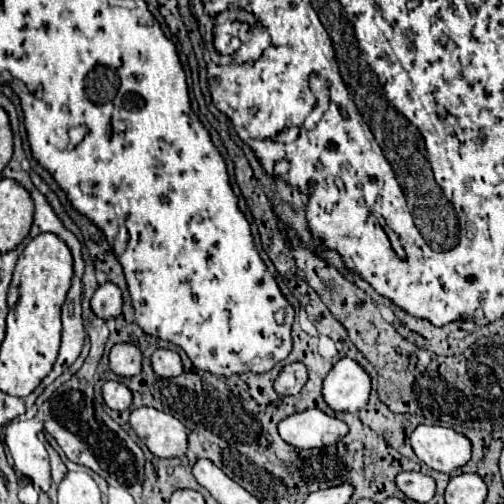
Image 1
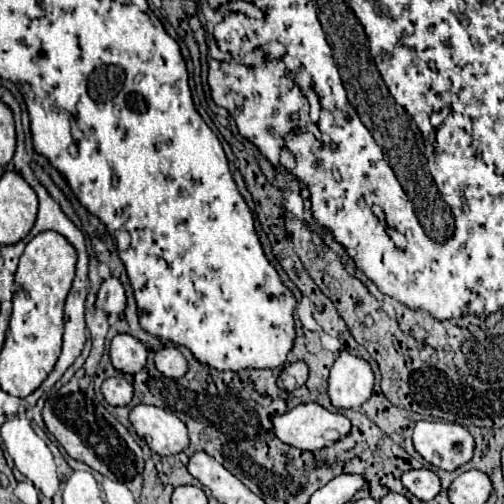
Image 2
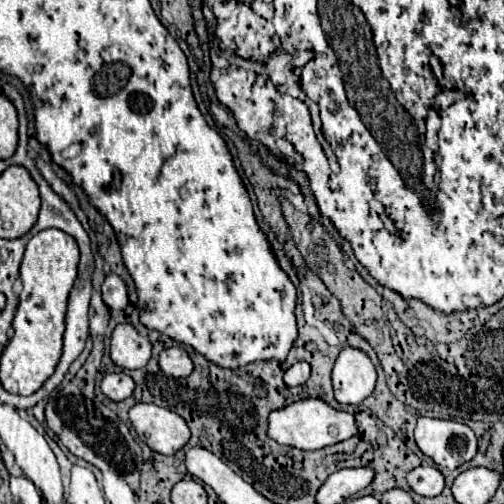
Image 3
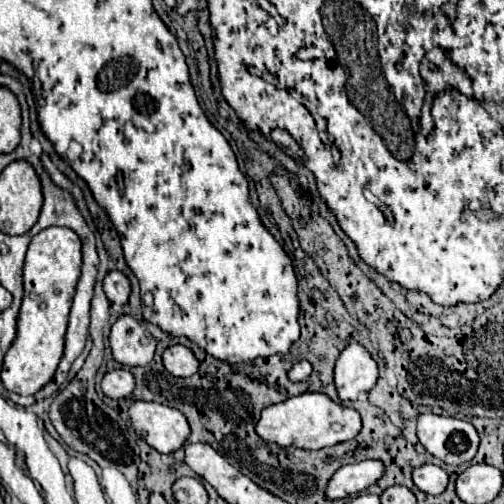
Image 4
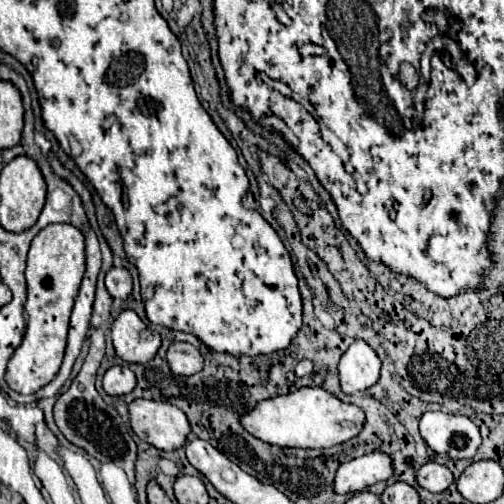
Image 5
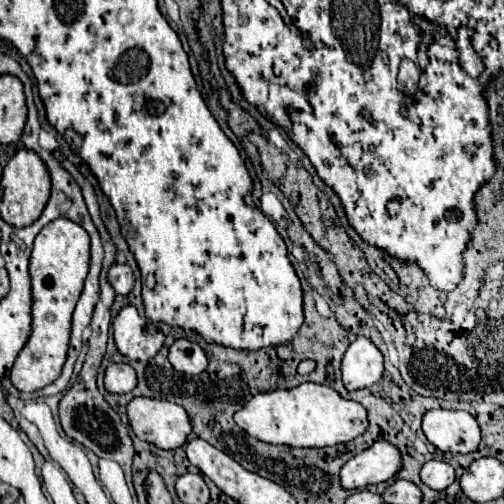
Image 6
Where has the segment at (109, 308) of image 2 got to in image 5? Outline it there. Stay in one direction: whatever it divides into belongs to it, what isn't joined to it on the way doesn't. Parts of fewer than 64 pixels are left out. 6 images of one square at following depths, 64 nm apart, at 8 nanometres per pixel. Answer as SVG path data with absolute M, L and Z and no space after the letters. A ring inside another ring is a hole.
M124 266L112 268L106 274L106 288L114 298L126 300L132 294L132 276Z

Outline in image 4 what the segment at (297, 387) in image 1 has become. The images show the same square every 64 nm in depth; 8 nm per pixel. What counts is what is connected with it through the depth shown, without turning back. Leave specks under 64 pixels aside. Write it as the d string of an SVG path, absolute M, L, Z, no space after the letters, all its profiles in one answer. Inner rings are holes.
M300 360L298 364L294 364L294 368L288 372L290 380L300 382L300 380L308 380L308 376L312 374L312 364L308 360Z

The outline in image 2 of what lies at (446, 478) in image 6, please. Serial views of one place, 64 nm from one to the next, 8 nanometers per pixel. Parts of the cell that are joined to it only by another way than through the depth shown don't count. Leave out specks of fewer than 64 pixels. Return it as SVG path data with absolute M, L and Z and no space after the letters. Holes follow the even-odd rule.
M430 468L406 472L402 476L402 484L420 500L432 500L440 492L440 478Z

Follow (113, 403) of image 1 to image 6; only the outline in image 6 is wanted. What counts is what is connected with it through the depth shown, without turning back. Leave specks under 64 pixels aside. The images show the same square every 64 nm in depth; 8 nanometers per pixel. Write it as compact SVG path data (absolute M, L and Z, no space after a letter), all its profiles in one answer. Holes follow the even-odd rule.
M110 364L106 368L106 376L104 376L104 386L108 392L112 394L124 394L130 392L136 386L136 372L130 364Z

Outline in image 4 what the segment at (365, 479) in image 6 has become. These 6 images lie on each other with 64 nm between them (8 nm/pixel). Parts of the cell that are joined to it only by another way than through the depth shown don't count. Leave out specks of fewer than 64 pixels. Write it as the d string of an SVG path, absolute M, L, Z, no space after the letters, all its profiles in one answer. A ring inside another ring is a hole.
M362 460L356 464L346 464L344 468L338 468L336 474L330 478L326 488L326 498L348 498L354 496L374 482L378 482L386 472L386 466L382 460Z

